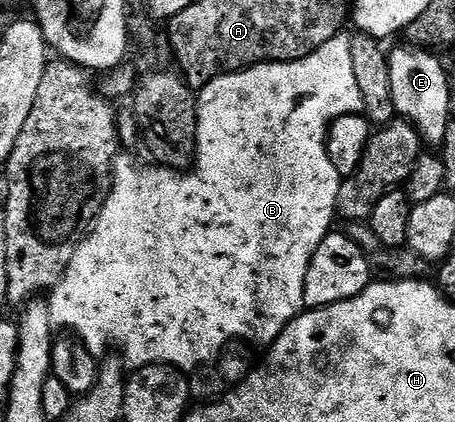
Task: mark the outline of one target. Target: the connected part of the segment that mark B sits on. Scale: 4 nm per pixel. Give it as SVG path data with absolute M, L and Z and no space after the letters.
M346 35L328 39L324 47L312 51L312 55L299 61L271 61L265 65L254 65L250 69L240 69L237 73L214 77L200 90L197 99L198 155L194 158L192 168L183 173L165 167L149 169L141 165L130 151L119 152L114 158L110 194L106 196L100 215L94 220L94 228L79 243L60 283L48 297L50 318L55 327L62 331L72 331L73 336L82 341L91 355L97 358L107 352L106 341L115 345L121 360L131 370L142 369L146 365L170 365L183 371L198 369L202 365L211 364L229 341L269 347L286 326L303 312L304 279L308 275L308 263L312 263L316 247L320 247L320 243L332 231L333 225L330 224L336 221L338 196L344 180L336 167L332 167L326 134L336 119L349 113L362 113L360 86L352 72L352 43Z

